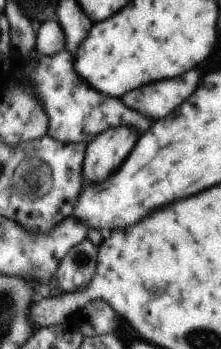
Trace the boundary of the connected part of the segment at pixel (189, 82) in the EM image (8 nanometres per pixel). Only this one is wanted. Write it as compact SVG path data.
M190 70L178 78L160 80L130 90L122 96L122 102L128 108L134 108L146 116L154 116L158 120L176 110L188 96L192 96L194 88L198 88L198 82L200 82L198 72Z

